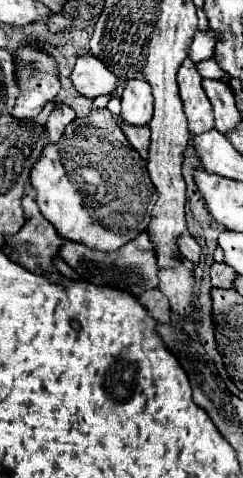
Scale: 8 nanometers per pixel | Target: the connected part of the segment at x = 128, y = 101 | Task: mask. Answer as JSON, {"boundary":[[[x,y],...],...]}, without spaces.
{"boundary":[[[128,79],[126,89],[122,93],[122,113],[120,117],[130,125],[148,125],[152,119],[154,97],[150,83],[140,79]]]}

